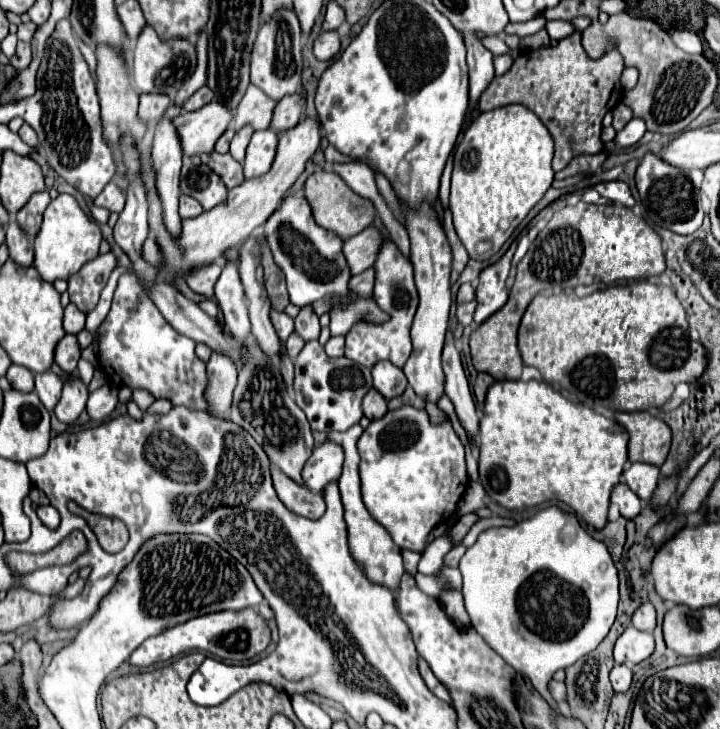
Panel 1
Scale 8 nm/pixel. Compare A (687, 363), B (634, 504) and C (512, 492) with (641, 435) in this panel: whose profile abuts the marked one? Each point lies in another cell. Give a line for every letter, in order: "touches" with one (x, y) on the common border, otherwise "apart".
A: touches (632, 411)
B: apart
C: touches (628, 437)

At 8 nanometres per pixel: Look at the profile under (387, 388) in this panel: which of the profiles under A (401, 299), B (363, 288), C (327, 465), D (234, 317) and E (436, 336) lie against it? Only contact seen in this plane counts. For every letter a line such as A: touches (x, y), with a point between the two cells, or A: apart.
A: touches (388, 361)
B: apart
C: apart
D: apart
E: touches (405, 376)

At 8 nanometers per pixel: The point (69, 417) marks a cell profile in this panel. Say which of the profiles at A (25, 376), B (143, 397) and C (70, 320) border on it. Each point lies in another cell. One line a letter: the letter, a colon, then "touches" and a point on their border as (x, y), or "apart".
A: apart
B: apart
C: apart

